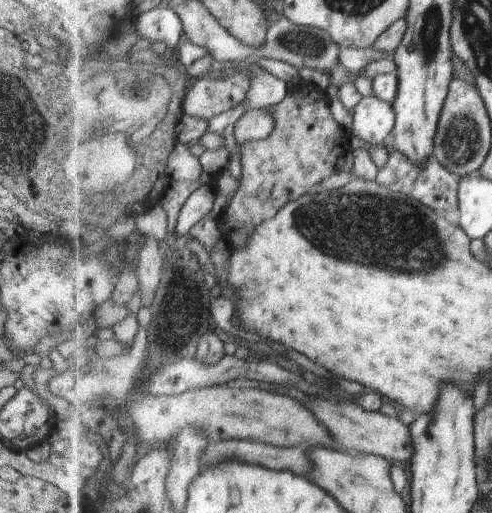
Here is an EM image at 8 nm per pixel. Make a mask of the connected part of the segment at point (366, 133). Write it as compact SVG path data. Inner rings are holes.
M374 94L362 98L353 114L353 134L369 144L384 144L395 129L396 114L392 103Z

